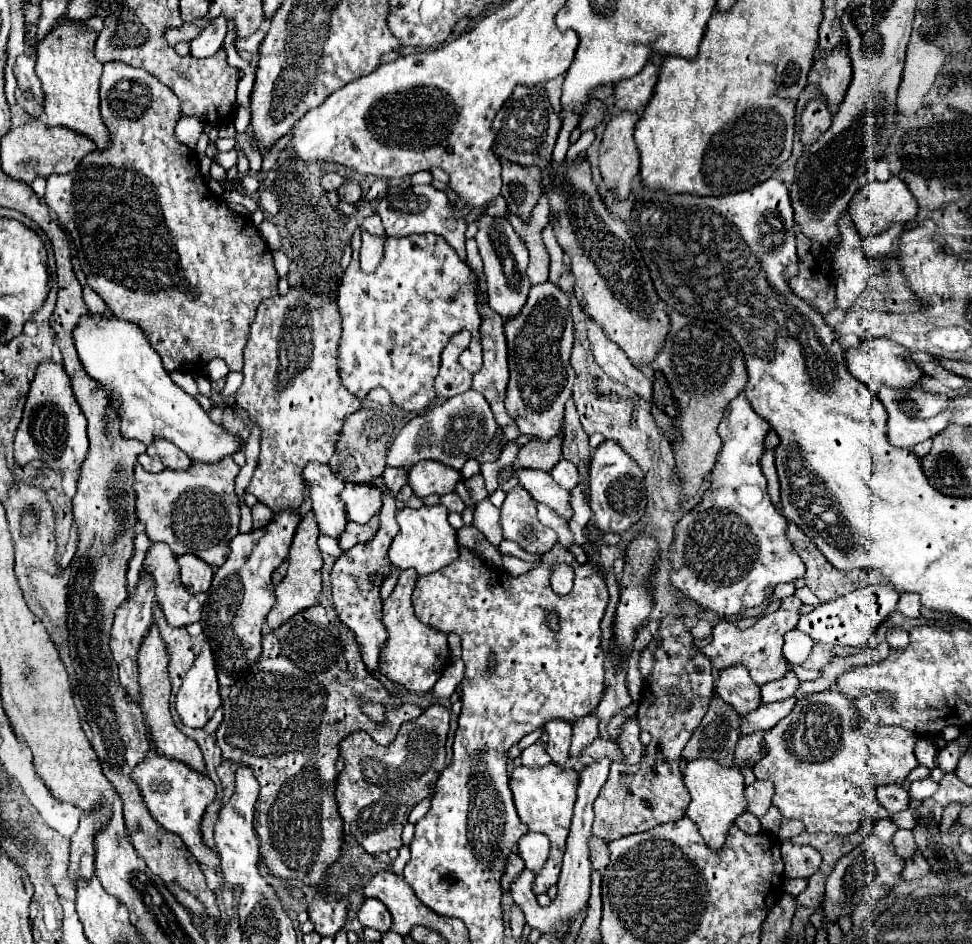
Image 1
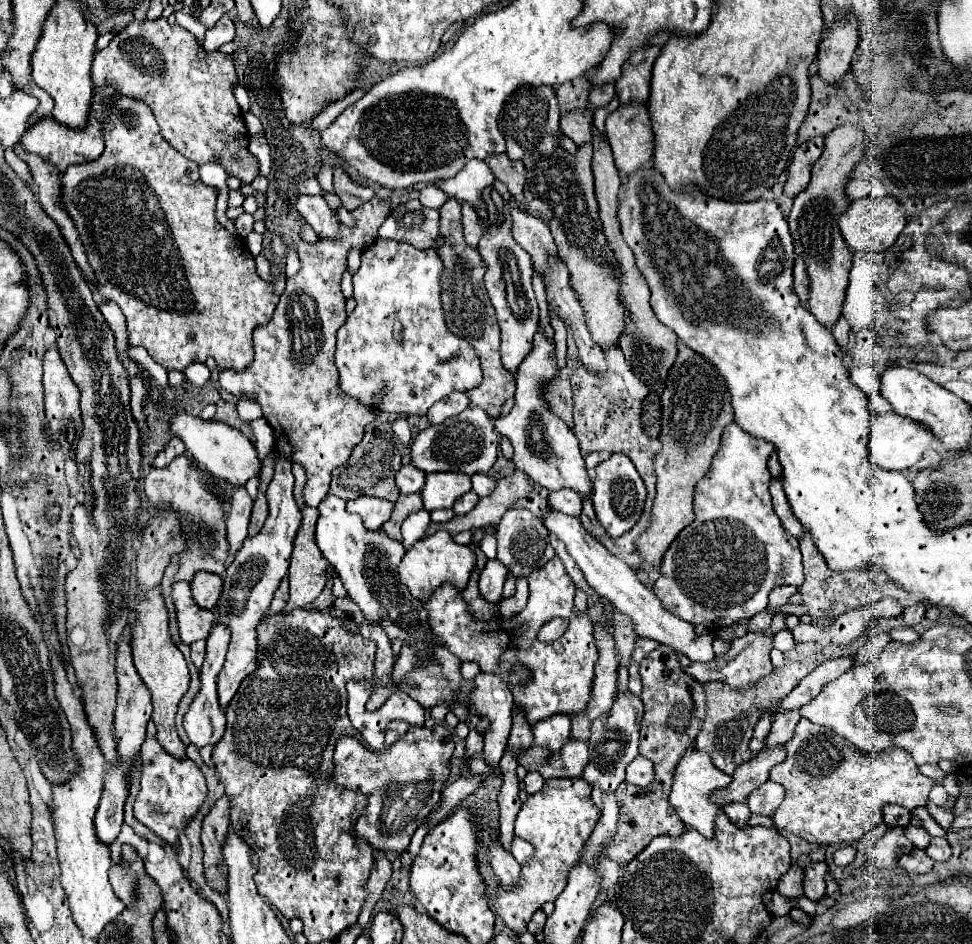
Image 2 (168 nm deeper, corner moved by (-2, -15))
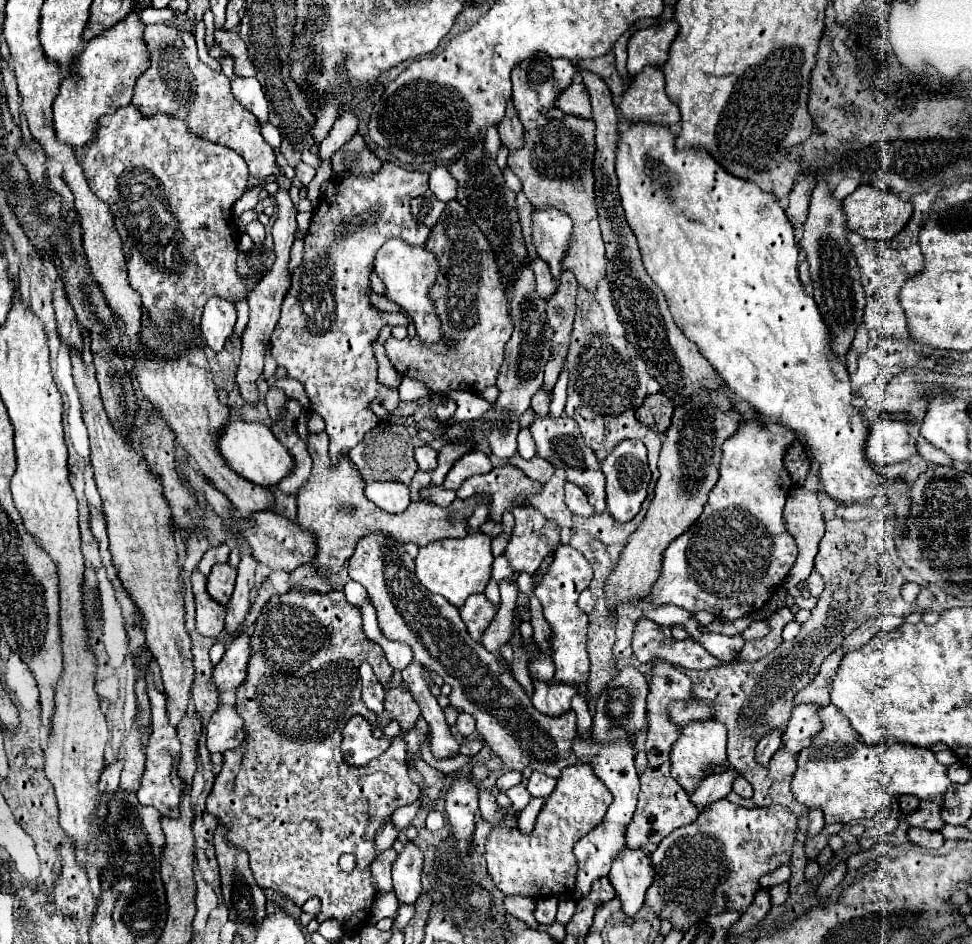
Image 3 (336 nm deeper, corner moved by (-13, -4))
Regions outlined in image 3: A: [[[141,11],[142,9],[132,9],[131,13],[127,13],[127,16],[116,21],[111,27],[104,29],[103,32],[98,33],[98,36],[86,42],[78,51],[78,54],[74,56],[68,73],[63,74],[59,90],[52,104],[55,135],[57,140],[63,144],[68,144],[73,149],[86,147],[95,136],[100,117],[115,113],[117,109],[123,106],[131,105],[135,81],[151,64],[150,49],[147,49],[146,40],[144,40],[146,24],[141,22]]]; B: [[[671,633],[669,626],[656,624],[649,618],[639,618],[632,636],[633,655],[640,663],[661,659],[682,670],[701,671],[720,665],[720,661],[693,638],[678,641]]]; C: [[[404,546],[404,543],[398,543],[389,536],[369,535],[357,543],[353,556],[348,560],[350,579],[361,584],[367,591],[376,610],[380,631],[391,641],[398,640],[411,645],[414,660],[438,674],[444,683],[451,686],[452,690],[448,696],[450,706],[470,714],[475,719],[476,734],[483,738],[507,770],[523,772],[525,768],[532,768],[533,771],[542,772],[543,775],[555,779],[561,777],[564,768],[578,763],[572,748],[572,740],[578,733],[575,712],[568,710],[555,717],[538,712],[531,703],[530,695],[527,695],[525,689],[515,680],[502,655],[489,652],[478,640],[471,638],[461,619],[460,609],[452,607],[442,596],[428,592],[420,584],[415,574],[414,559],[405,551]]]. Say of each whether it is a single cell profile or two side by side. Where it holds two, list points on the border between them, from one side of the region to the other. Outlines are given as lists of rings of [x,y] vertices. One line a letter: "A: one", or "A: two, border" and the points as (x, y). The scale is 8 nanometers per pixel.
A: one
B: one
C: one

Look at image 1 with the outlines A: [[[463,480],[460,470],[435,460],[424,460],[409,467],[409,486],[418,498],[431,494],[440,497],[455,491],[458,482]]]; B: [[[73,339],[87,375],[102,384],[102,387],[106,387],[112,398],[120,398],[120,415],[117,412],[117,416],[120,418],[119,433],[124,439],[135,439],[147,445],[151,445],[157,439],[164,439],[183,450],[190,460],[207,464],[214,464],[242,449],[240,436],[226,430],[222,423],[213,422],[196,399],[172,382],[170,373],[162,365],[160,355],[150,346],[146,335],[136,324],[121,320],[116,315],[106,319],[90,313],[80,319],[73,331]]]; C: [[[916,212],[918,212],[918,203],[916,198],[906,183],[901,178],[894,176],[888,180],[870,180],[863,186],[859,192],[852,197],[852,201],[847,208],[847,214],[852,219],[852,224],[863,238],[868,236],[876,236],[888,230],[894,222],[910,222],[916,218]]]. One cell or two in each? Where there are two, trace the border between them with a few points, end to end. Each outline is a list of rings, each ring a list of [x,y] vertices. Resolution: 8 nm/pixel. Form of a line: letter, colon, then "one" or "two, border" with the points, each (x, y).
A: one
B: one
C: one

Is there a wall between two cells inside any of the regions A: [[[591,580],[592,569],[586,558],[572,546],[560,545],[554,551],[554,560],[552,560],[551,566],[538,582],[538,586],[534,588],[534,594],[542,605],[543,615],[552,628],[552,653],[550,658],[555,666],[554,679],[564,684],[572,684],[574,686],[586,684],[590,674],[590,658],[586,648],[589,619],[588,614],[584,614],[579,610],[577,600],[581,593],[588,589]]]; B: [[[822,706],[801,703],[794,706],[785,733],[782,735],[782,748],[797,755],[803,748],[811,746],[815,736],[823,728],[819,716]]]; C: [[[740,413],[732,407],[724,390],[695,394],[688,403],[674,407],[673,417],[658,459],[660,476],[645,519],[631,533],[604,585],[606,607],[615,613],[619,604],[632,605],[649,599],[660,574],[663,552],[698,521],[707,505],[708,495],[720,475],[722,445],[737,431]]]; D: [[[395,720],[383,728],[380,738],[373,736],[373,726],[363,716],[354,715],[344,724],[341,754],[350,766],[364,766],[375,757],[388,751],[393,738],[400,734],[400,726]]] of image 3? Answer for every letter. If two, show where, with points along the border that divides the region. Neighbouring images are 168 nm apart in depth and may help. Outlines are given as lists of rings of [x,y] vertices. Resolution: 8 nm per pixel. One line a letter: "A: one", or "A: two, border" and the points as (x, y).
A: one
B: one
C: one
D: one

